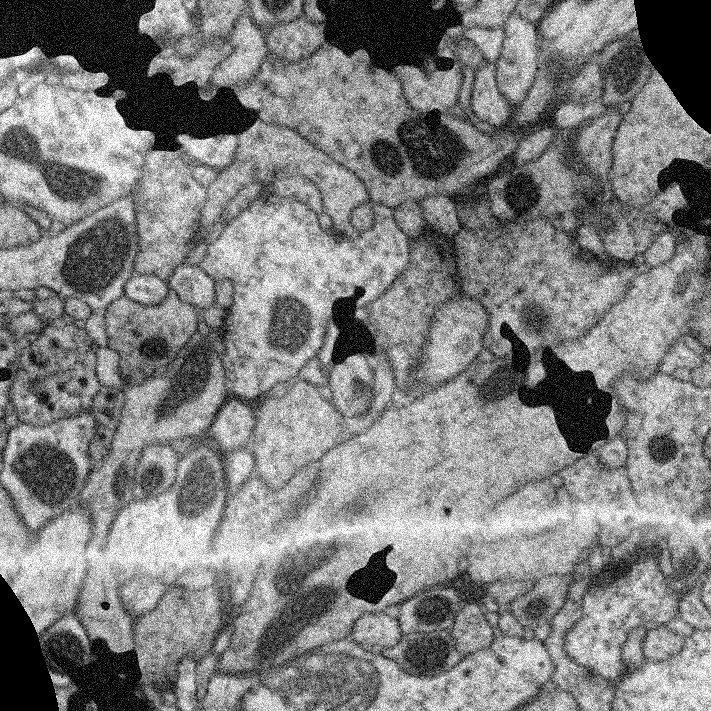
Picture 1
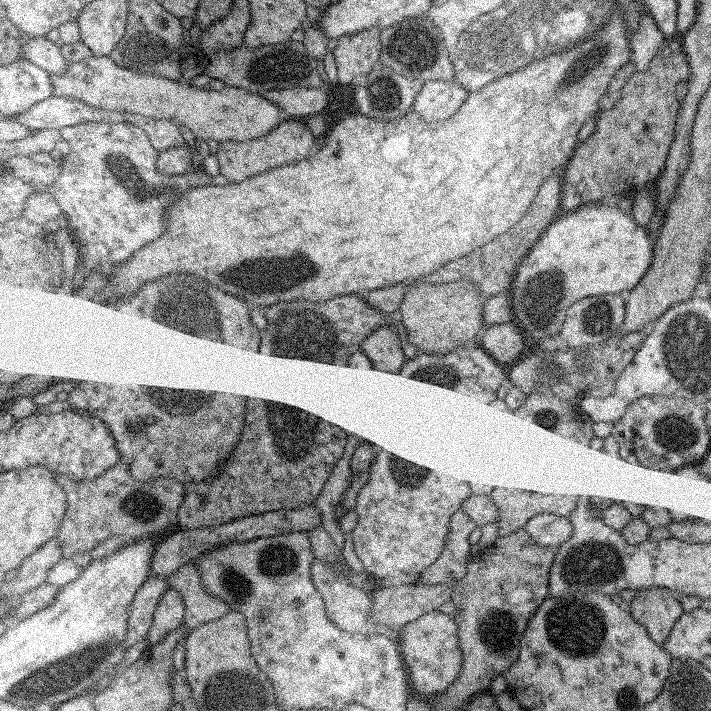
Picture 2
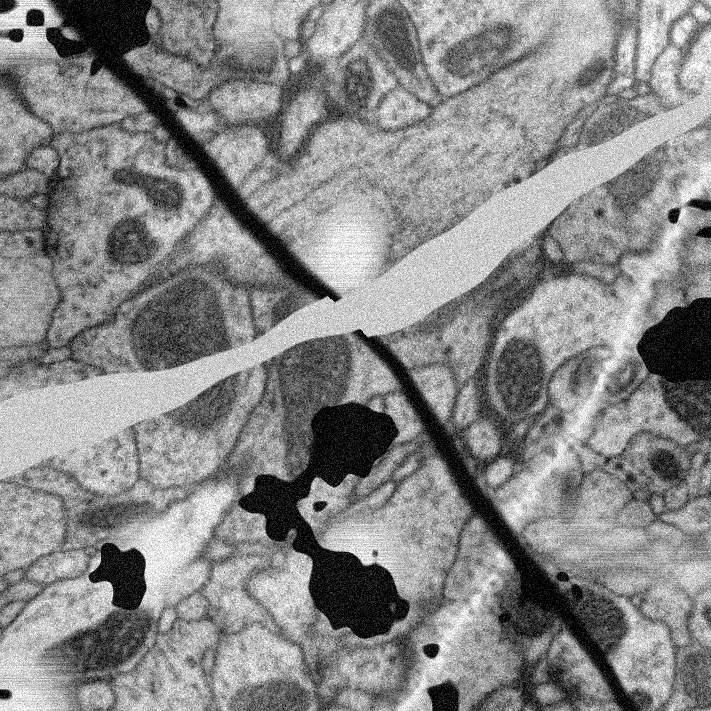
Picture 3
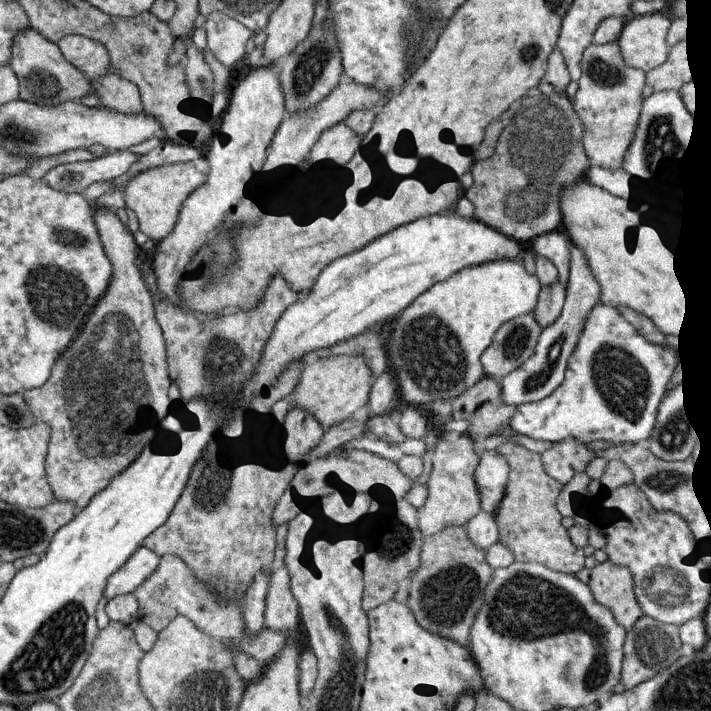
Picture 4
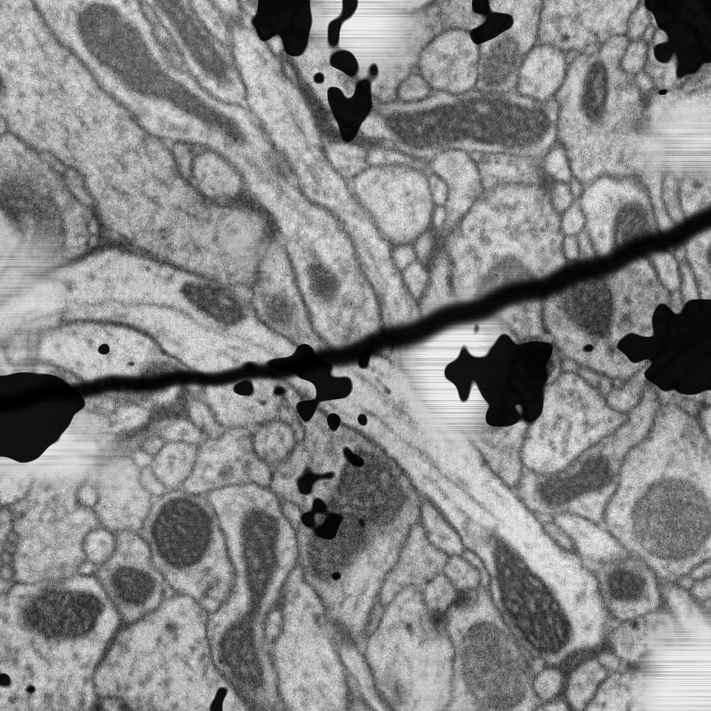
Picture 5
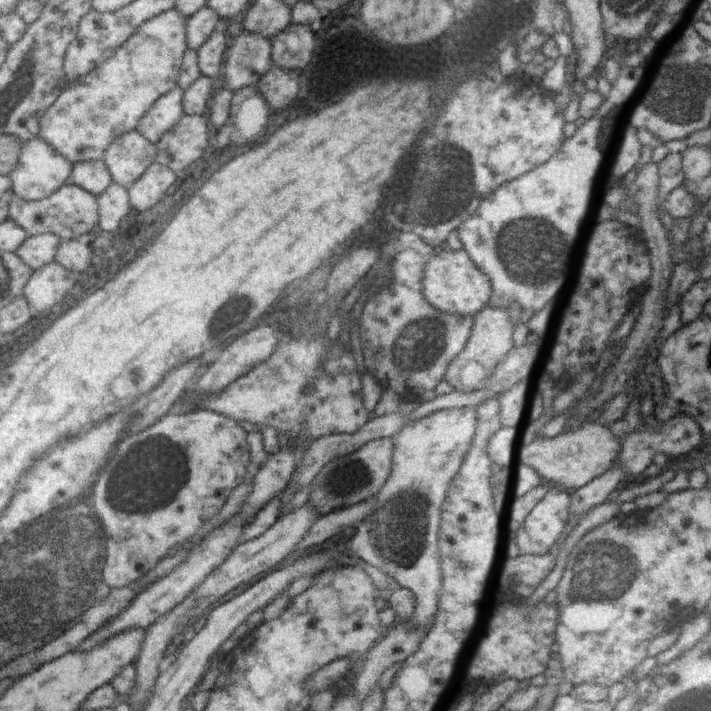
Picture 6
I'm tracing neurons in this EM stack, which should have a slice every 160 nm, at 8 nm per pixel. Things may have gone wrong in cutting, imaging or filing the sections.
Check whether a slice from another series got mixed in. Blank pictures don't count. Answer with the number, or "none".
6

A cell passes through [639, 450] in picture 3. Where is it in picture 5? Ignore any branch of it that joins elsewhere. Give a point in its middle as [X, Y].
[16, 482]

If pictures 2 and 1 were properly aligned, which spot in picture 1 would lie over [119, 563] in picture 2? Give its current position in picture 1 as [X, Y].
[541, 130]

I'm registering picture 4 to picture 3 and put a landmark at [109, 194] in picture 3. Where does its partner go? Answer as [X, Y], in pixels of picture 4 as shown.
[26, 245]

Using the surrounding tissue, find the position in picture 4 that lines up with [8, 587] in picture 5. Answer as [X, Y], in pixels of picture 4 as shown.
[575, 578]

